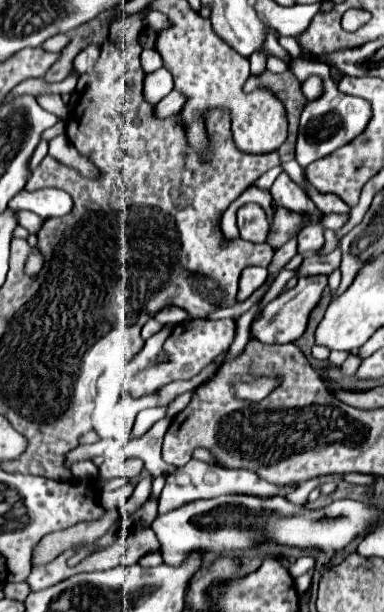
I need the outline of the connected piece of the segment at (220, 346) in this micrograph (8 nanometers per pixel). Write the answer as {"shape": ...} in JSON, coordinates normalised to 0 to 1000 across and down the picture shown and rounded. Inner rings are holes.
{"shape":[[[495,521],[495,525],[479,525],[469,531],[453,531],[443,551],[427,557],[432,590],[427,593],[406,593],[406,613],[385,613],[380,619],[370,619],[370,629],[349,629],[344,632],[349,639],[339,645],[344,649],[396,645],[417,632],[427,632],[432,626],[500,619],[536,596],[547,596],[563,580],[594,574],[599,560],[609,554],[609,544],[615,544],[609,521],[568,521],[568,525],[557,525],[557,521]]]}

